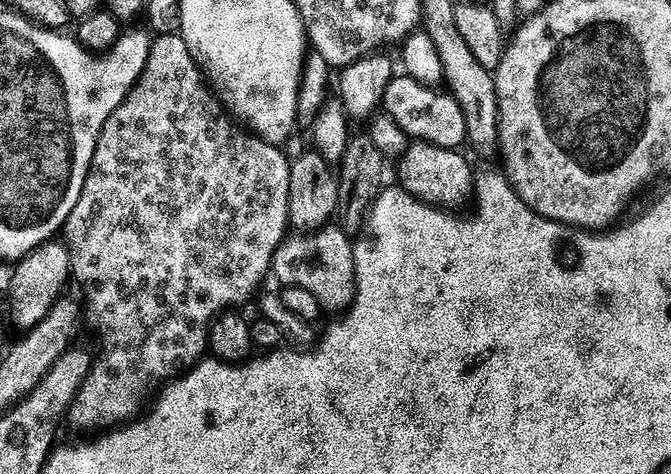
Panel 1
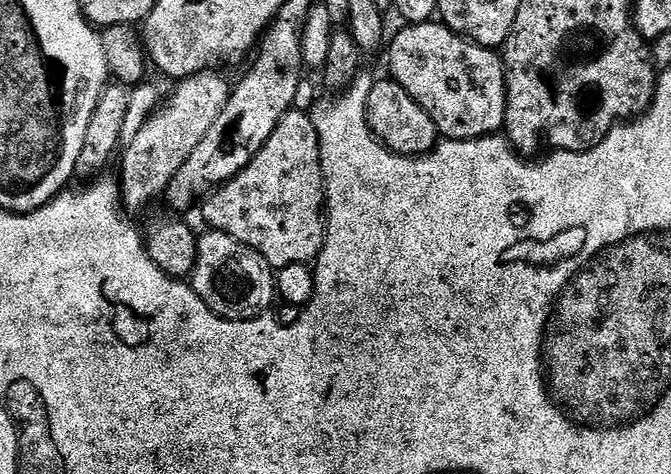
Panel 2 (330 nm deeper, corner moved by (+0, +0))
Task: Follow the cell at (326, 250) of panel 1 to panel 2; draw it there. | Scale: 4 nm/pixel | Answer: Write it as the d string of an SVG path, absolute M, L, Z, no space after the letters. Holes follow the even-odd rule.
M290 110L280 119L274 134L270 134L264 143L264 149L234 179L225 181L203 201L204 216L215 231L225 232L238 242L249 244L276 270L292 263L308 264L315 261L324 249L326 235L326 185L324 160L320 156L320 135L315 119L309 113L307 116L304 112L296 111Z

